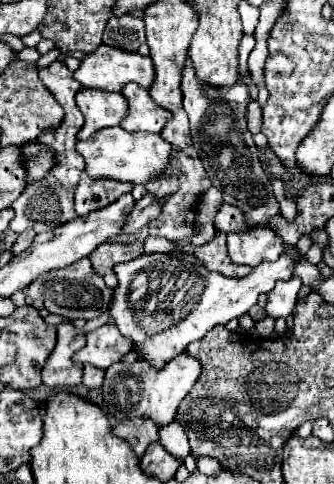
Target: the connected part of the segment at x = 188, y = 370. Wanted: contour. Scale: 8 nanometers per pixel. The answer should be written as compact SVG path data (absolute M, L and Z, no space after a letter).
M186 353L172 359L160 371L152 369L152 365L144 365L144 361L140 359L128 367L126 363L118 361L106 369L106 377L102 385L104 411L116 423L124 419L134 419L134 417L146 417L146 419L152 419L158 427L168 425L174 419L180 401L186 397L186 393L196 383L198 375L200 375L200 363L188 357Z

